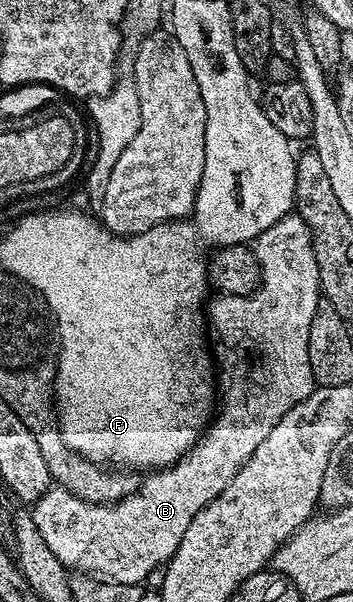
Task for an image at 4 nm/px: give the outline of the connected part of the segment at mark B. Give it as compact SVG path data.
M290 212L257 237L252 252L261 269L260 286L251 294L221 294L207 306L207 322L213 325L213 334L217 337L215 366L219 371L219 405L197 443L173 465L146 473L133 493L124 495L120 500L108 504L88 502L64 486L53 484L38 502L32 503L33 523L39 528L39 536L47 540L47 548L51 548L51 552L55 552L57 559L70 571L123 584L141 584L148 574L156 575L179 548L179 540L183 540L187 524L191 524L197 513L211 504L211 500L215 500L231 480L235 480L235 474L243 464L247 464L247 460L251 460L259 444L267 440L271 428L275 428L291 408L311 396L315 383L311 372L309 337L317 305L323 300L313 234L300 214Z

